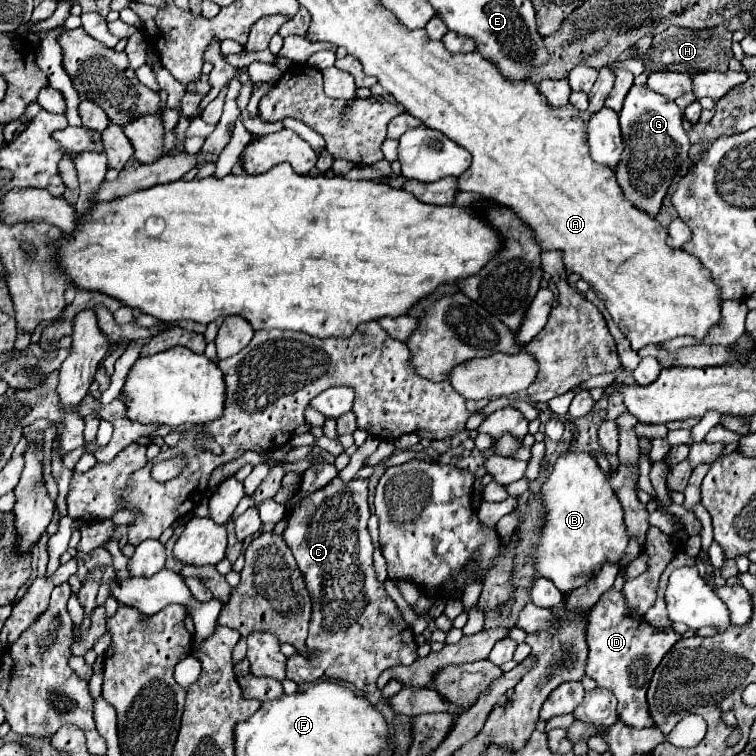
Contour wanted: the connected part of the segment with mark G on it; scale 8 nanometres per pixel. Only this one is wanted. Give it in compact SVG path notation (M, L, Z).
M631 86L619 116L621 134L625 140L625 148L615 170L619 188L635 208L649 216L655 216L691 148L689 136L683 128L683 112L673 100L649 90L647 86Z

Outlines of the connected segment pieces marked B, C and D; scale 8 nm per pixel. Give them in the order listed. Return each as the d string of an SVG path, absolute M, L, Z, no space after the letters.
M583 452L561 456L555 462L553 472L549 474L549 478L543 484L543 502L545 502L547 524L541 532L541 542L539 542L539 550L537 550L539 576L551 580L563 594L569 594L569 590L589 584L607 562L619 566L619 570L625 572L625 568L629 564L623 566L621 560L627 550L629 536L627 536L627 528L623 522L623 508L621 508L619 498L613 494L613 488L609 486L607 476L601 472L601 468L597 466L593 456L583 454Z
M337 476L321 490L315 490L313 494L301 498L301 502L287 512L287 528L283 532L283 540L297 560L313 602L307 648L317 648L321 652L315 658L297 653L287 659L286 678L297 684L317 682L319 678L333 678L355 684L363 692L375 692L375 682L383 670L399 664L411 664L417 658L413 630L399 614L395 602L387 596L383 584L379 584L375 578L373 544L367 532L367 520L371 516L367 506L367 484L367 478L353 478L345 482Z
M607 590L599 602L589 610L587 614L587 626L585 626L585 638L587 638L587 666L585 674L597 682L597 686L607 688L617 698L617 714L619 718L633 728L645 728L651 726L645 694L649 686L649 678L653 670L659 666L661 658L667 654L667 650L679 640L677 632L673 628L669 630L655 630L649 626L643 618L629 616L627 606L623 602L623 594L615 590Z

